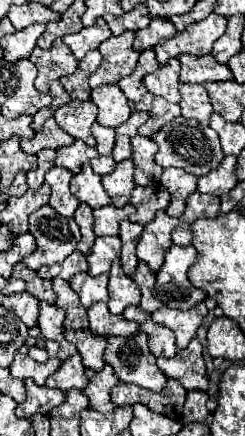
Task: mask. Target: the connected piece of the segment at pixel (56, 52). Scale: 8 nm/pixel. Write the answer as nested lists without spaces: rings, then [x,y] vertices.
[[[55,40],[49,50],[35,48],[29,60],[39,70],[37,80],[35,80],[35,88],[39,92],[49,92],[49,84],[53,80],[59,80],[61,76],[73,74],[77,70],[77,60],[69,52],[69,48],[63,44],[63,40]]]

